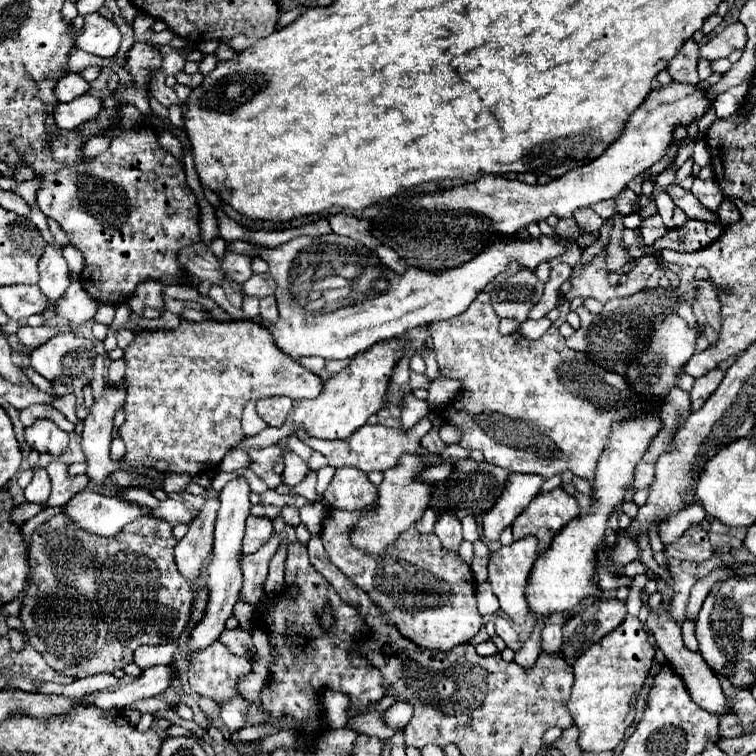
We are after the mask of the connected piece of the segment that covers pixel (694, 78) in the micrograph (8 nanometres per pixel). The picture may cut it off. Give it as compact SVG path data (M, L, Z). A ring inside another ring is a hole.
M690 38L686 40L686 44L682 44L680 52L676 52L676 56L672 58L668 72L676 82L698 84L700 78L696 72L696 64L698 64L698 44Z

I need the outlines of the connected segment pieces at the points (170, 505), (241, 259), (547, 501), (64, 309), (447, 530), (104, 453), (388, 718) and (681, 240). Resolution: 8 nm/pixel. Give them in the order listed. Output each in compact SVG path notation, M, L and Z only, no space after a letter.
M164 500L160 502L158 508L152 508L152 512L164 520L168 520L172 526L174 524L190 524L192 522L192 514L188 512L188 508L182 502L176 500Z
M226 250L224 262L222 262L224 274L230 274L238 284L244 284L254 272L252 272L252 258L246 254L236 254Z
M554 488L552 492L536 496L530 506L514 520L514 540L522 540L532 534L538 538L540 552L546 552L554 536L578 516L580 506L574 496L566 494L562 488Z
M70 273L70 277L71 285L60 298L60 304L56 304L56 316L66 318L72 326L80 326L94 320L98 312L98 302L92 300L88 292L84 292L80 275Z
M444 514L444 516L436 522L434 534L440 538L442 546L444 546L448 552L458 552L460 542L462 542L462 526L460 526L458 518L454 518L452 514Z
M124 382L118 388L106 386L104 394L90 408L88 418L84 420L82 432L82 450L86 454L86 474L90 484L104 486L110 472L120 470L120 465L110 458L114 414L124 404Z
M396 702L385 711L384 722L392 728L403 729L413 715L410 702Z
M686 220L684 226L666 230L662 238L658 238L652 246L654 252L660 252L664 248L676 250L676 252L696 252L710 242L714 242L724 228L716 222L702 222L702 220Z

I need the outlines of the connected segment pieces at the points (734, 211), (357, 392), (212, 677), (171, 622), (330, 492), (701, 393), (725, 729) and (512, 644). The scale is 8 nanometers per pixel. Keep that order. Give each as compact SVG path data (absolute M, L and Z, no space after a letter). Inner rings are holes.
M724 200L724 202L720 204L718 216L720 216L720 224L722 224L722 226L730 226L730 224L736 224L741 220L738 208L736 208L730 200Z
M392 338L354 356L346 370L326 380L324 392L318 398L294 402L292 412L288 414L282 426L282 434L276 432L276 436L292 436L292 434L306 432L320 440L348 438L356 429L365 425L371 415L384 406L384 392L388 388L392 368L402 356L402 348L404 348L404 342L400 338Z
M214 642L208 648L202 648L202 652L192 654L188 664L188 682L196 694L214 700L216 704L224 704L238 694L238 680L250 672L252 672L252 662L248 658L236 656L220 642Z
M62 514L46 520L36 528L28 544L32 574L30 588L22 602L20 620L28 632L30 646L38 650L58 674L86 678L98 672L116 672L118 668L132 664L134 650L142 644L166 644L178 640L190 620L192 592L188 582L174 572L174 544L176 538L172 536L172 526L146 516L132 520L132 524L126 524L122 532L112 538L92 536Z
M356 468L336 470L324 492L324 502L332 510L366 510L378 498L378 488L368 480L366 472Z
M714 368L712 372L708 372L708 374L704 374L704 376L700 376L700 378L694 380L694 386L690 390L692 410L698 410L706 402L706 398L718 388L718 384L722 382L722 378L724 378L724 372L720 372L718 368Z
M730 714L728 718L724 718L720 722L720 736L722 738L736 738L736 736L742 736L744 730L740 728L740 720L736 714Z
M498 616L494 622L496 622L496 634L506 642L508 648L518 652L522 648L523 643L518 638L518 634L514 632L514 628L510 626L510 622L506 618L502 618L502 616Z

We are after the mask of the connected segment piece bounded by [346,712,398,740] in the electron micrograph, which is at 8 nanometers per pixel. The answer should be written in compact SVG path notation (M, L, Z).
M368 712L368 714L362 714L362 716L356 716L356 718L350 718L348 720L348 728L352 728L354 732L364 732L366 736L376 736L376 738L390 738L394 736L398 730L392 730L388 728L386 724L382 724L380 720L382 712Z

